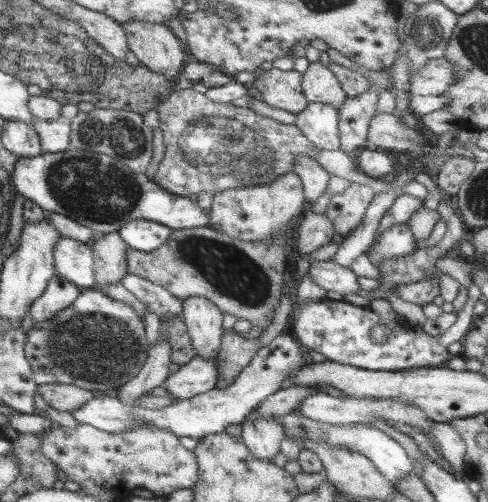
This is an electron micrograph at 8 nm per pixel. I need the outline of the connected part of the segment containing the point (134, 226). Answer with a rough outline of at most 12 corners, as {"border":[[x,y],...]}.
{"border":[[147,220],[126,223],[118,234],[128,248],[156,252],[170,226]]}

